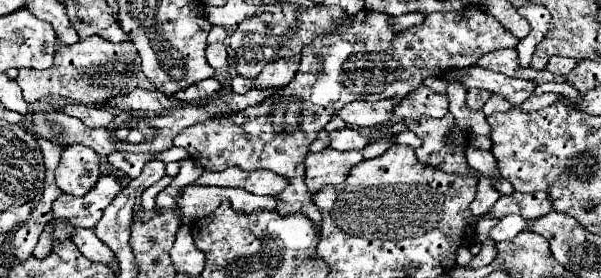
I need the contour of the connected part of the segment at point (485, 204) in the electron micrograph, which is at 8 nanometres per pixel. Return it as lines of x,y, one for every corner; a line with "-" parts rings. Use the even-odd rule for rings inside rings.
481,175
479,185
477,185
477,195
475,195
473,203
471,203
471,215
485,215
487,211
491,211
491,207
495,205
495,201
501,197
501,193
495,191
491,187
491,183
493,183
491,179
487,179
487,177

